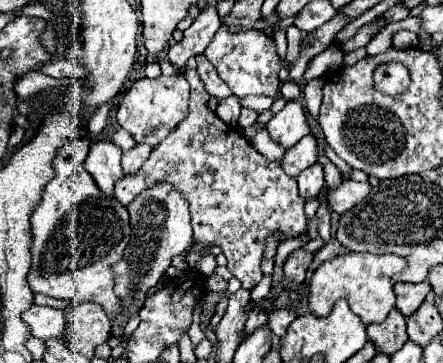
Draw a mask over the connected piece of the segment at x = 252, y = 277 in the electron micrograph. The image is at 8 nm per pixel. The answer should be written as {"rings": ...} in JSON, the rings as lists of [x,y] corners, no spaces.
{"rings":[[[185,69],[185,79],[191,85],[189,115],[171,135],[151,151],[151,157],[135,175],[125,175],[115,185],[115,199],[129,205],[141,191],[153,183],[167,181],[185,201],[189,201],[193,241],[195,245],[217,245],[227,257],[227,269],[245,289],[253,289],[263,273],[261,261],[267,239],[279,233],[283,239],[301,237],[307,231],[305,199],[297,191],[297,179],[281,171],[281,161],[271,161],[261,155],[251,141],[233,125],[225,123],[209,109],[211,95],[205,91],[197,71]]]}

